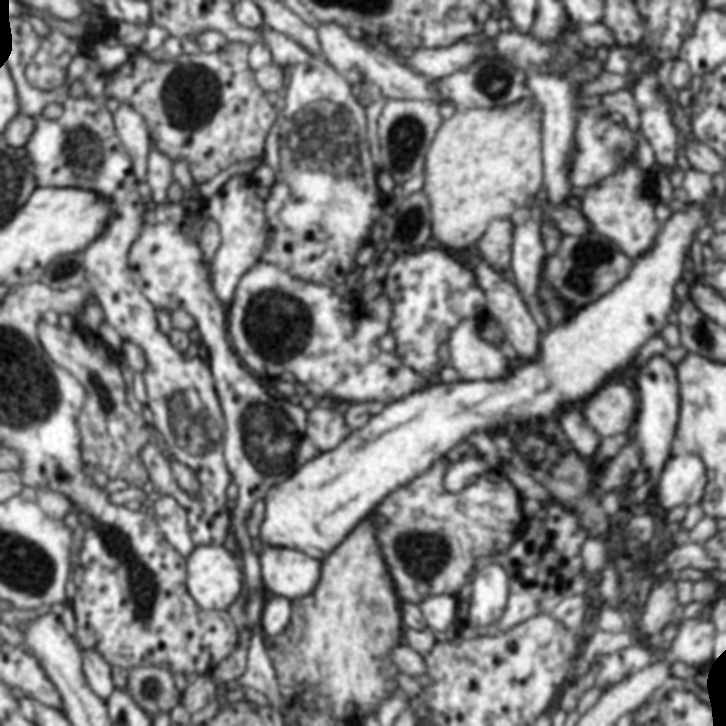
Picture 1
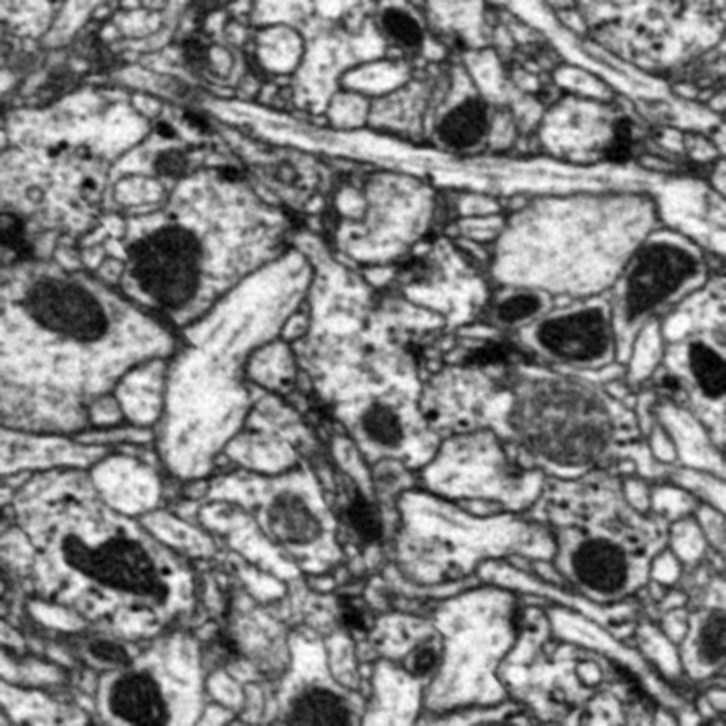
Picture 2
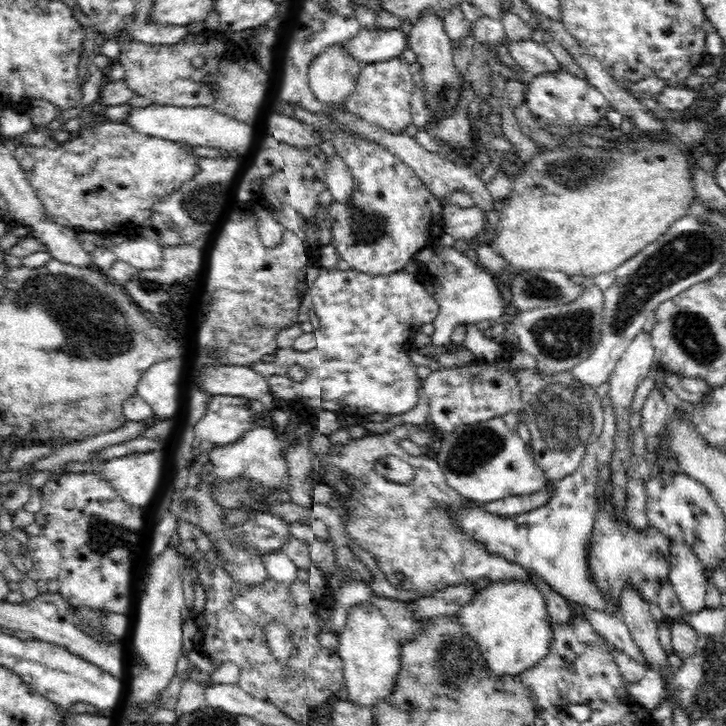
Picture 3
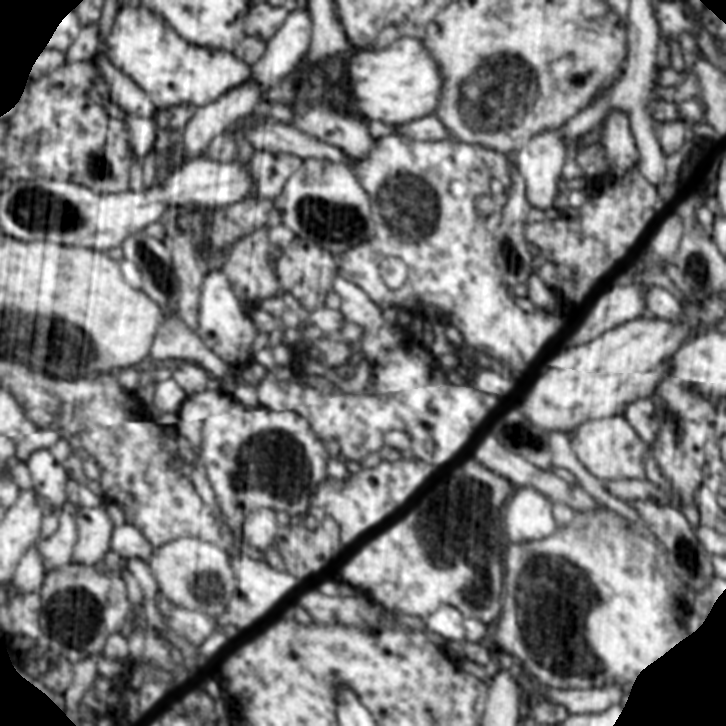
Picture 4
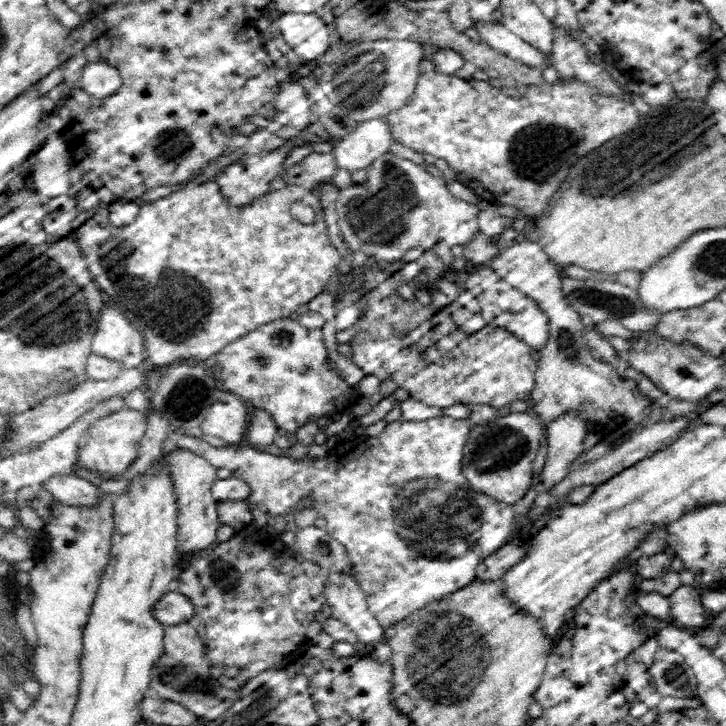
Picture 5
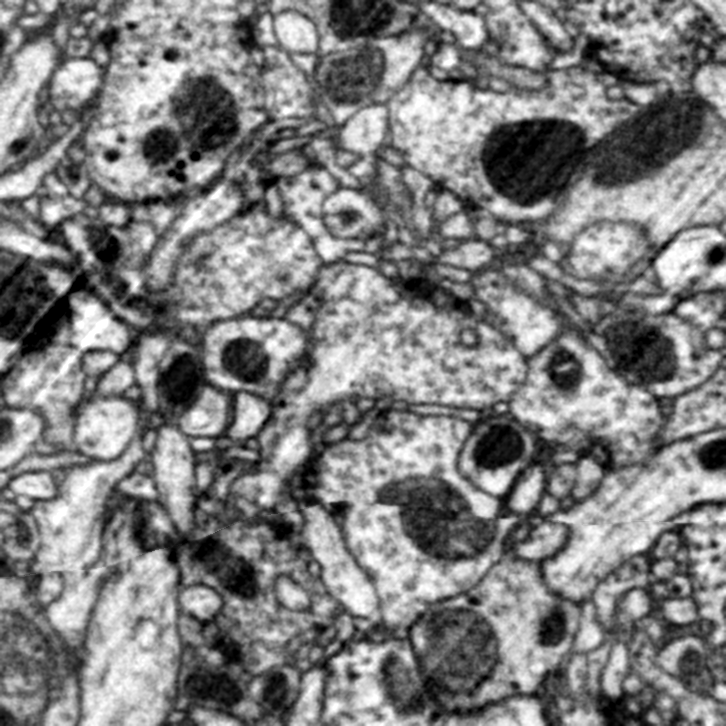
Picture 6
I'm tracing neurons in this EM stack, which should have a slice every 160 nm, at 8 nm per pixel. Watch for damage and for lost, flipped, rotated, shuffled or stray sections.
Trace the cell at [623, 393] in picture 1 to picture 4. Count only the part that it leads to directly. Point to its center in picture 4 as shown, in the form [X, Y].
[193, 572]

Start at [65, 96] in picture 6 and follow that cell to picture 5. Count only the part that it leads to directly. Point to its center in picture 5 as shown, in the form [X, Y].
[101, 80]

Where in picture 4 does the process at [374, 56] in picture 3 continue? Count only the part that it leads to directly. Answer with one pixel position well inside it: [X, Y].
[129, 541]

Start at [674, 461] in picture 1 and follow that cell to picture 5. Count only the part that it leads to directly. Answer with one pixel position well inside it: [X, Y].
[307, 35]

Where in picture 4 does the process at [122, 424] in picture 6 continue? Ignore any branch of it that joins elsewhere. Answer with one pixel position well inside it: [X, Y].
[612, 446]

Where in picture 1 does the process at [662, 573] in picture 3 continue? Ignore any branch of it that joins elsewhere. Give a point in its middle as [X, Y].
[205, 108]

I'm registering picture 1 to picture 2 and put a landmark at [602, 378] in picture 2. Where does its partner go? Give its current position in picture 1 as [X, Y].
[365, 113]

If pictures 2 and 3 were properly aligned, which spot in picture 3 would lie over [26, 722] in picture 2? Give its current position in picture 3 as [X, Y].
[53, 724]

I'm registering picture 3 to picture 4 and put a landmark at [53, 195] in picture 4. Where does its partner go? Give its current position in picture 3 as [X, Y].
[698, 269]

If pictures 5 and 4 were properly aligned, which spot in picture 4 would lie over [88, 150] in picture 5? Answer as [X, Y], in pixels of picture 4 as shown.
[426, 695]

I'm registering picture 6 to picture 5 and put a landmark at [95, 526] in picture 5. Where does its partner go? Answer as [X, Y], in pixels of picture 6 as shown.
[83, 527]

